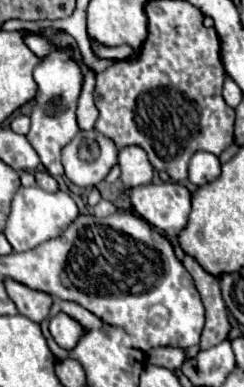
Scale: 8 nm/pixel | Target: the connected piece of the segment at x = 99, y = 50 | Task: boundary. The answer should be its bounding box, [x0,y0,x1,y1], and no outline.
[92,41,132,59]

